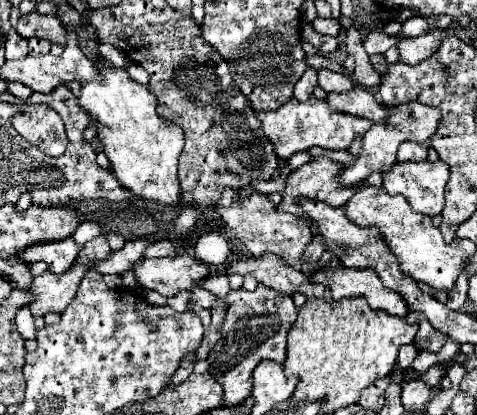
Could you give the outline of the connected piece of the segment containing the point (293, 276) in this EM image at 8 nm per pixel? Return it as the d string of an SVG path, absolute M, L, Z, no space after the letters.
M266 254L266 256L260 256L260 258L240 260L234 266L230 266L226 270L226 274L228 276L230 274L240 274L240 276L252 274L260 284L264 284L268 288L274 288L276 292L282 292L282 294L288 294L288 296L300 292L306 298L314 296L314 298L332 300L328 288L324 288L322 284L314 284L306 274L294 270L284 260L280 260L278 256L272 256L272 254Z

